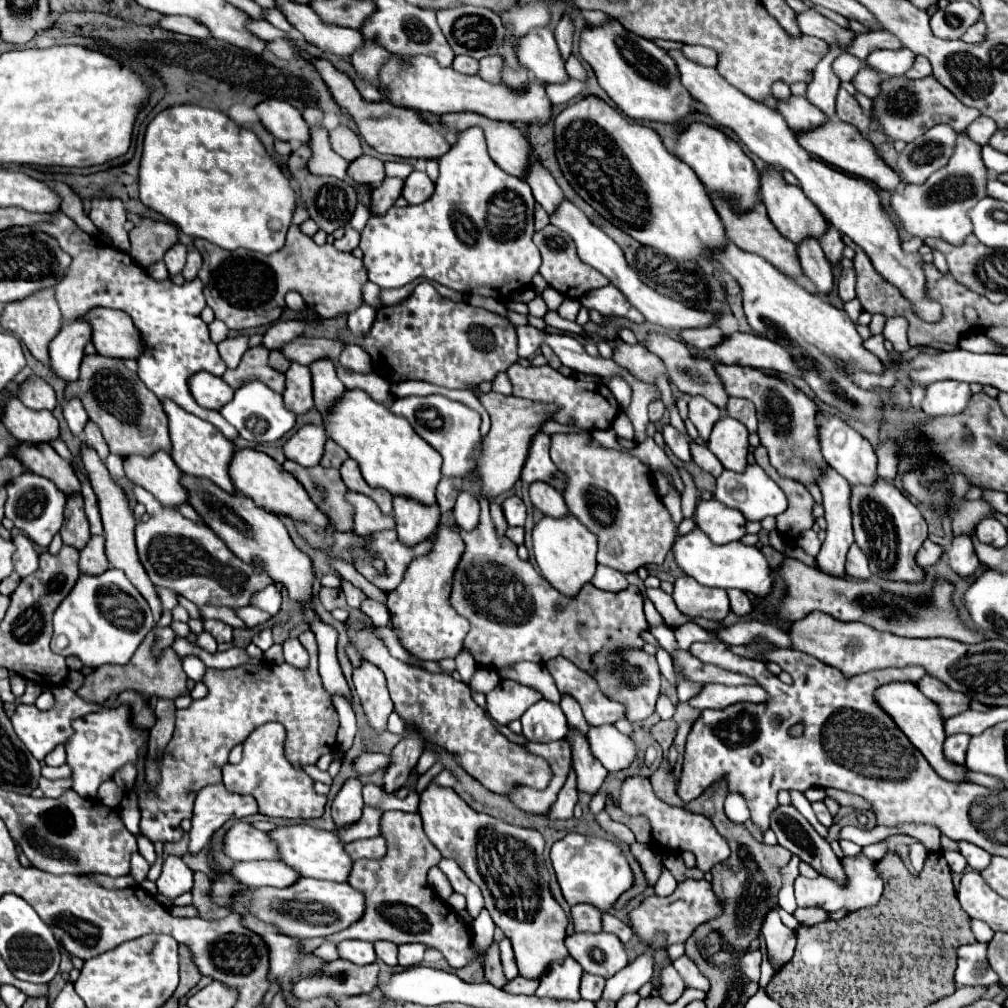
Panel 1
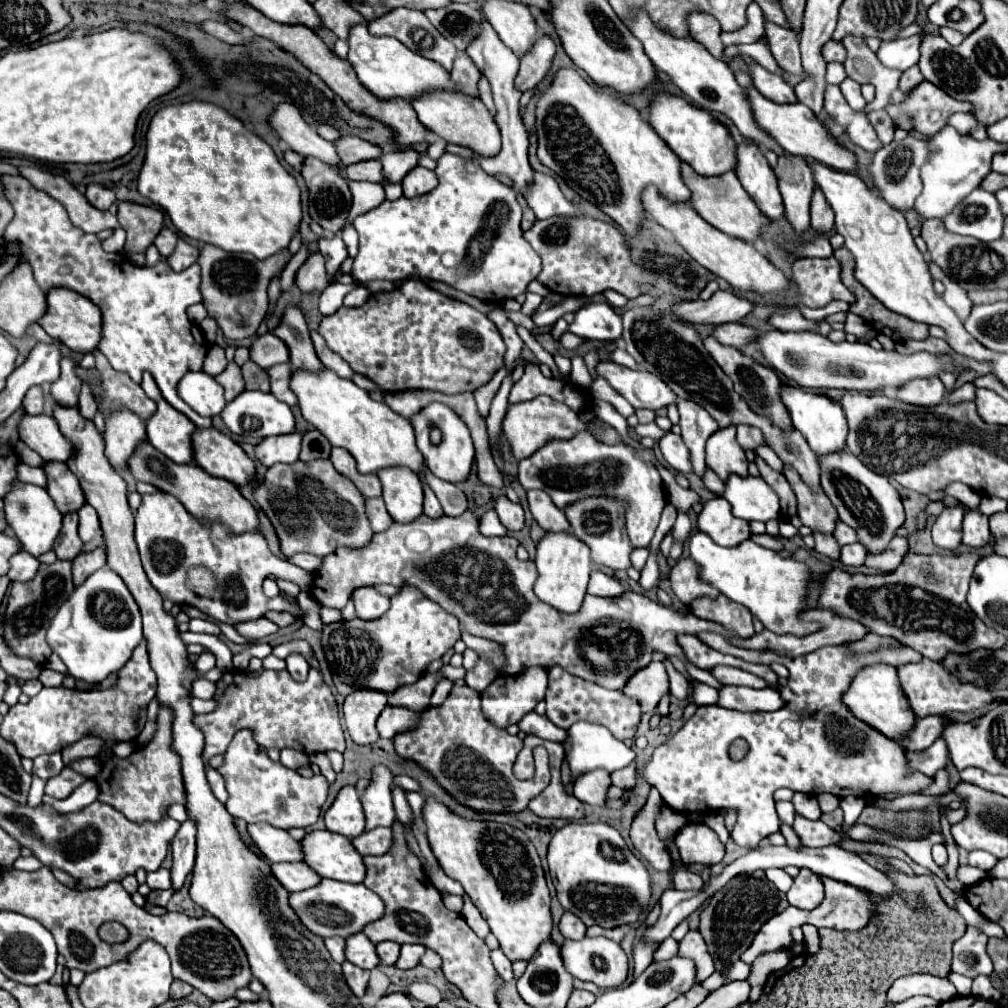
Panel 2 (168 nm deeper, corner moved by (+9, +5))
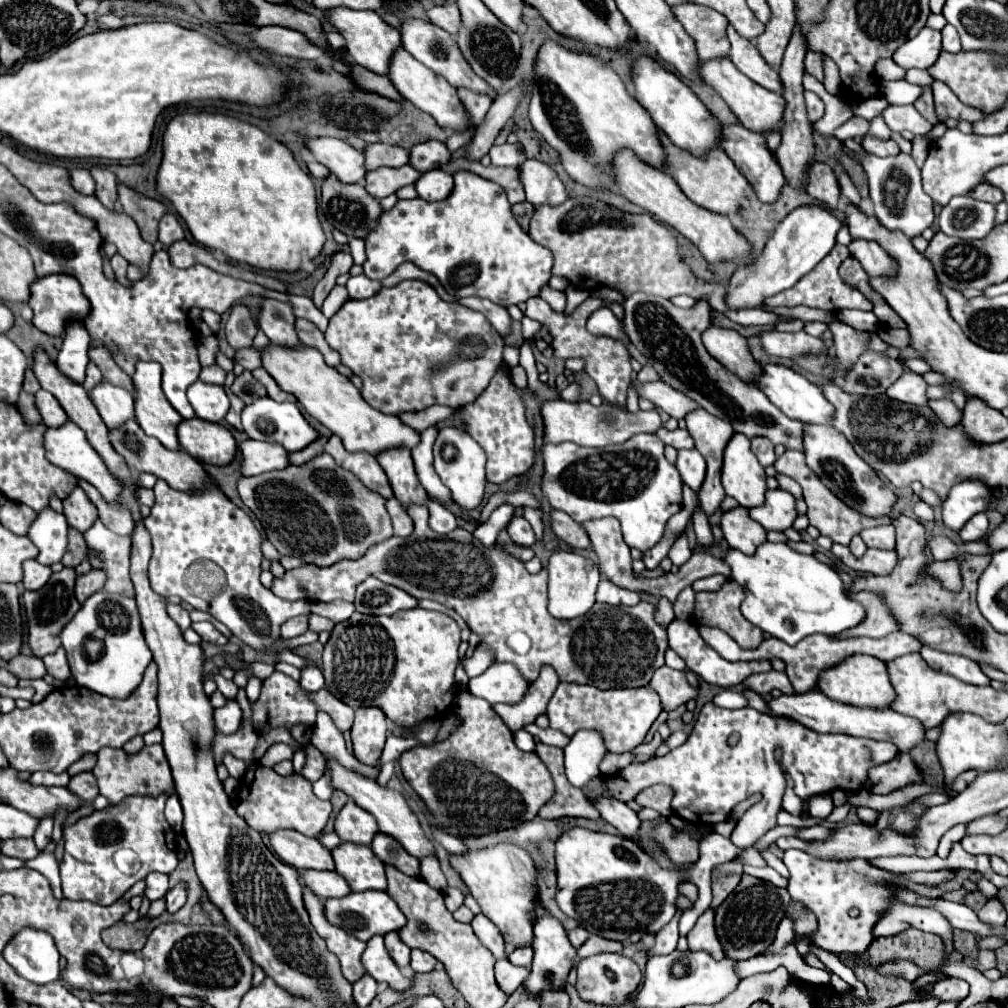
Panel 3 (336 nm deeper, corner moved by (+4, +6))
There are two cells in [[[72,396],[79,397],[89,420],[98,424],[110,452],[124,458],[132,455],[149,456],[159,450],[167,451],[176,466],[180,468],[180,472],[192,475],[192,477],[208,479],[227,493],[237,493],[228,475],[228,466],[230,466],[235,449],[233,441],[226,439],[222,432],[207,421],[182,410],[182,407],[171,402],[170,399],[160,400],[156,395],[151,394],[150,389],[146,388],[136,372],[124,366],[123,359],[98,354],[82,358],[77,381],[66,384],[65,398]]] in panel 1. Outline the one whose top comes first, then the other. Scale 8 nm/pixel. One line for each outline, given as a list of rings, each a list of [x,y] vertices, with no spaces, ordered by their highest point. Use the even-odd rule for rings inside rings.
[[[98,354],[82,358],[77,381],[66,384],[65,398],[72,396],[79,397],[89,420],[98,424],[110,452],[122,458],[132,455],[149,456],[159,450],[170,452],[169,421],[162,408],[161,400],[151,394],[150,389],[146,388],[136,372],[134,373],[124,366],[123,359],[104,357]]]
[[[164,398],[161,403],[169,421],[169,436],[171,439],[169,455],[176,466],[180,468],[180,472],[192,475],[192,477],[208,479],[227,493],[237,493],[233,481],[230,480],[230,475],[228,475],[228,466],[230,466],[235,449],[233,441],[226,439],[222,432],[207,421],[182,410],[182,407],[171,402],[170,399]]]

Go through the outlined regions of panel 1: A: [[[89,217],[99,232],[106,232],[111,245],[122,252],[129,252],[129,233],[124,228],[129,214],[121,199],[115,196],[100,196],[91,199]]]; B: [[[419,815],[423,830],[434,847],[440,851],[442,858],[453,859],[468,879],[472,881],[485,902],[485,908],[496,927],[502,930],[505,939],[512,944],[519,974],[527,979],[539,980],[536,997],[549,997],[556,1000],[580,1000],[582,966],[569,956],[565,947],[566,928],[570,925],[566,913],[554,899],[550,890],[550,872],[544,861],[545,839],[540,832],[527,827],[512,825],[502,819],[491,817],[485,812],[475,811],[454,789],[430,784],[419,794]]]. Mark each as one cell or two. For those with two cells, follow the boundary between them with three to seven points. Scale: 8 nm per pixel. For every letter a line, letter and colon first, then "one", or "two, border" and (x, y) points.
A: one
B: two, border (568, 956), (561, 961), (552, 962), (545, 973), (538, 979)

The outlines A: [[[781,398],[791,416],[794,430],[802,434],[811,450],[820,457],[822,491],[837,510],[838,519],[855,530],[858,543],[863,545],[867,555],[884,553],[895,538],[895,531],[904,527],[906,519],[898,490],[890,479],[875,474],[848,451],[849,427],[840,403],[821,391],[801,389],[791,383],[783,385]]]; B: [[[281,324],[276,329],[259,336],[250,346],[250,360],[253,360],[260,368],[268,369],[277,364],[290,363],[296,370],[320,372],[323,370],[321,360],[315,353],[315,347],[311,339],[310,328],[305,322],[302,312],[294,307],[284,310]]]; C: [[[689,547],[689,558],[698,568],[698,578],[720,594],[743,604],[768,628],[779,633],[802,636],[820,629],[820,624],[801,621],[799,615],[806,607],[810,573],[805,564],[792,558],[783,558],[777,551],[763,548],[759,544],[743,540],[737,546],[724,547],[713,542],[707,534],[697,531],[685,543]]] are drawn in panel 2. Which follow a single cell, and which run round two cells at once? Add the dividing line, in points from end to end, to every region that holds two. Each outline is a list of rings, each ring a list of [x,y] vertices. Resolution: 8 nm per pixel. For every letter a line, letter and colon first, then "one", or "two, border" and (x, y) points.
A: two, border (847, 451), (829, 453), (820, 457)
B: two, border (271, 332), (288, 347), (290, 362)
C: one

